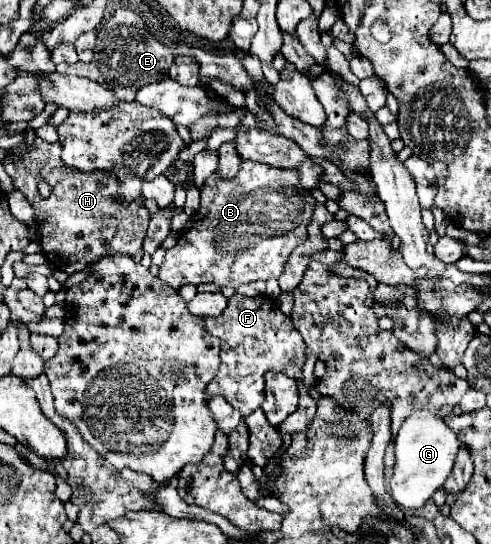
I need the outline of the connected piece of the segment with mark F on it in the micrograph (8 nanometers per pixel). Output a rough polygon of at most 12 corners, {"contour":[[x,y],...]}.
{"contour":[[268,296],[228,298],[202,316],[222,338],[222,394],[244,416],[264,398],[264,374],[302,380],[306,344]]}

